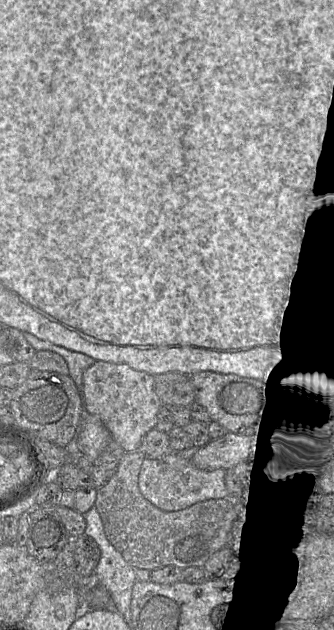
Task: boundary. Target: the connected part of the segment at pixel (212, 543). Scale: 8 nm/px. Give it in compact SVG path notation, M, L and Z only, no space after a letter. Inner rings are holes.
M136 450L125 452L114 475L101 488L97 489L95 507L103 522L109 542L134 568L153 571L165 566L203 567L212 554L226 547L229 527L236 522L233 500L229 498L209 499L198 502L184 510L163 511L144 498L139 489L139 474L145 455Z

